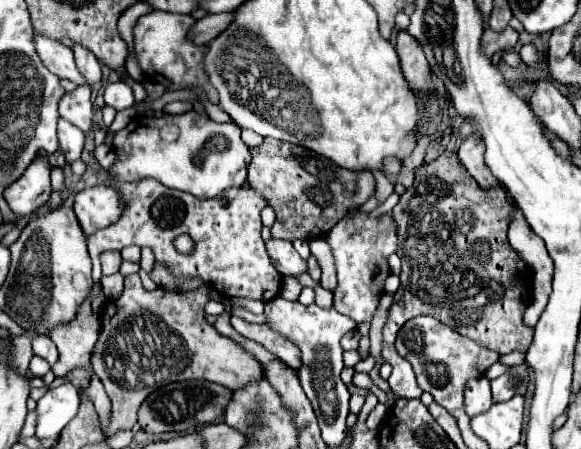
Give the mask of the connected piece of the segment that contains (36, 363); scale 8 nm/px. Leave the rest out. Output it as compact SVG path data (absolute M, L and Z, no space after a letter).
M32 357L32 361L30 361L30 373L34 375L34 377L44 377L46 373L50 371L50 365L44 361L44 359L40 359L40 357Z

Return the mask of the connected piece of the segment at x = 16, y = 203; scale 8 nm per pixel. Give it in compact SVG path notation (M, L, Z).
M38 155L26 173L4 191L4 199L16 215L28 217L50 199L50 161L46 155Z

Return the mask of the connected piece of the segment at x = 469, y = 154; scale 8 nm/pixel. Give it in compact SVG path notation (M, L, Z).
M470 135L460 145L458 157L460 157L462 165L466 167L466 171L476 179L476 183L480 187L494 187L494 185L498 185L498 179L494 179L494 175L486 169L486 163L484 163L484 145L482 145L482 141L478 141L478 137Z

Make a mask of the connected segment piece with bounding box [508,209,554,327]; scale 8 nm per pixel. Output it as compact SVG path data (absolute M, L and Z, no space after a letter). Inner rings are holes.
M518 209L512 213L508 241L518 251L518 255L534 269L534 295L532 295L530 307L524 313L526 325L534 327L552 291L554 263L544 247L544 241L536 233L532 233L532 229L522 221L522 213L518 213Z

